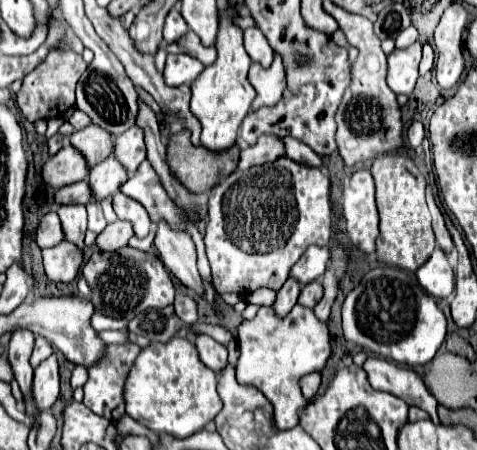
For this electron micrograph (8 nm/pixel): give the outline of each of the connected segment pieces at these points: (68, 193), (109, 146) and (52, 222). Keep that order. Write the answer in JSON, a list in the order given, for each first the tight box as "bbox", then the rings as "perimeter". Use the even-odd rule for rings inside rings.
[{"bbox":[55,180,93,204],"perimeter":[[[85,180],[63,186],[55,194],[55,204],[87,204],[91,200],[93,200],[93,190]]]},{"bbox":[71,124,113,166],"perimeter":[[[91,124],[83,130],[77,130],[71,134],[71,144],[85,154],[85,160],[89,166],[95,166],[97,162],[103,162],[113,154],[113,136],[111,132],[103,130],[97,124]]]},{"bbox":[37,212,65,248],"perimeter":[[[57,212],[45,214],[45,218],[41,220],[41,226],[37,230],[37,244],[41,248],[51,248],[51,246],[55,246],[55,244],[59,244],[63,240],[65,240],[65,234],[63,234]]]}]

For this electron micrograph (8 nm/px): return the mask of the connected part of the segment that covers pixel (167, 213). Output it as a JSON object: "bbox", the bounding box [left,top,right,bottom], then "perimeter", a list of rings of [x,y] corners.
{"bbox":[121,160,201,232],"perimeter":[[[145,160],[139,170],[121,186],[121,192],[141,202],[153,224],[165,220],[175,232],[187,232],[189,224],[197,226],[201,220],[197,212],[185,212],[173,198],[169,198],[149,160]]]}

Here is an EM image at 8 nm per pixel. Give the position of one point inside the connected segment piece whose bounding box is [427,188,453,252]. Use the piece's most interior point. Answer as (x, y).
(442, 234)

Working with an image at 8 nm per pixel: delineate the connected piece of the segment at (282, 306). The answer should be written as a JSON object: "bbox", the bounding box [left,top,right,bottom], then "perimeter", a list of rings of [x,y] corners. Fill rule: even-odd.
{"bbox":[275,278,301,316],"perimeter":[[[289,278],[285,282],[285,286],[277,292],[277,302],[275,302],[275,312],[279,316],[285,316],[291,312],[291,308],[297,304],[297,298],[299,298],[299,292],[301,292],[301,284],[297,278]]]}

